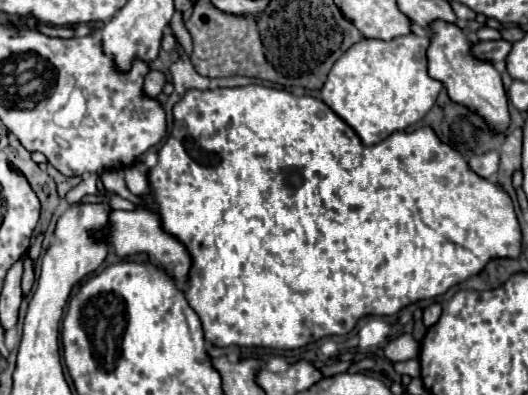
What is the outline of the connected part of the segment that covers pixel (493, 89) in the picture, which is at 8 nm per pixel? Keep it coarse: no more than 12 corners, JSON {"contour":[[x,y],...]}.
{"contour":[[434,21],[428,73],[494,131],[510,121],[502,77]]}

